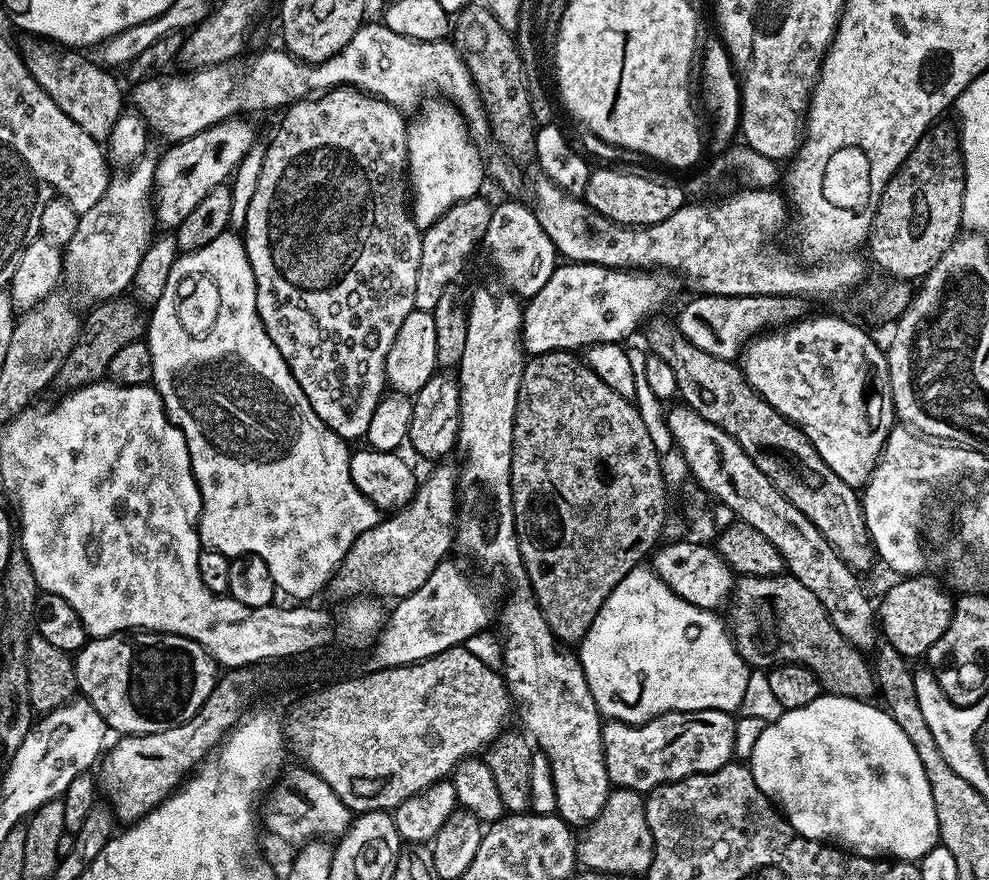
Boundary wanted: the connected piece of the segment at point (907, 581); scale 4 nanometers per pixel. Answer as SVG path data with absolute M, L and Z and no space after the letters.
M920 574L897 579L897 584L889 586L884 601L878 604L878 628L883 639L906 658L927 654L950 626L954 611L953 597L948 597L934 581L924 579L928 578Z

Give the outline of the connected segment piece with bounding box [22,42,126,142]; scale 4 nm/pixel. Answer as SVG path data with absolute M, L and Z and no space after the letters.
M32 42L22 48L24 65L30 74L54 98L54 102L74 121L86 134L90 134L97 142L107 141L112 127L118 122L126 108L126 92L111 76L107 67L95 60L87 60L80 50L69 50L52 42Z

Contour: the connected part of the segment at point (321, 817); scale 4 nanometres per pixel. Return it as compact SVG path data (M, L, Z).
M307 766L299 767L292 769L289 767L279 777L280 785L278 780L267 797L269 800L266 820L269 830L278 839L285 840L288 844L296 844L295 846L303 846L317 838L332 838L328 836L340 838L352 824L354 817L352 809L344 805L342 798L338 798L338 794L330 790L328 783L317 772L313 772Z

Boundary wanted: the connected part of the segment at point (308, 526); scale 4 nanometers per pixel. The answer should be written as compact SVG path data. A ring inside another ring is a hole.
M229 230L218 234L218 238L214 238L214 242L210 242L206 246L201 248L194 248L185 251L183 254L177 255L174 266L170 266L170 278L166 278L166 286L162 290L162 298L158 298L158 302L151 309L150 319L147 321L147 333L146 343L149 348L150 358L152 359L152 379L151 383L154 385L156 393L162 398L164 403L164 411L168 414L168 419L176 425L177 428L182 430L182 434L186 438L188 443L188 462L192 466L192 473L196 475L196 484L200 487L200 523L198 525L200 529L200 543L204 548L213 548L218 550L222 554L226 554L229 558L235 558L245 556L247 553L262 553L265 562L268 563L270 574L275 587L285 592L288 596L297 596L297 601L308 602L315 592L320 592L323 588L329 587L330 581L333 576L336 575L337 568L340 567L340 563L346 558L346 554L350 550L350 546L358 538L358 534L362 534L366 530L373 528L374 525L380 523L382 519L381 509L377 508L360 492L358 486L352 481L352 465L350 463L350 448L346 441L338 435L334 429L329 428L323 420L320 419L318 413L312 408L312 403L306 398L306 394L302 390L302 386L294 378L294 374L287 368L285 372L280 372L280 376L272 376L272 394L268 394L268 400L260 400L260 402L250 402L250 398L256 398L256 390L222 390L212 402L206 402L204 404L204 410L200 412L202 408L202 402L206 400L206 366L202 368L194 368L194 370L202 370L202 372L186 372L186 366L188 370L192 370L190 364L198 364L198 358L192 358L190 354L184 354L186 352L186 344L188 342L178 342L176 338L170 338L170 334L182 334L182 328L178 318L174 316L174 286L182 284L188 276L194 276L196 270L202 270L202 272L212 272L212 276L224 276L222 282L220 282L220 290L222 290L222 302L226 304L228 300L228 306L232 304L234 294L230 294L232 290L234 292L242 292L242 296L246 296L246 302L236 302L238 306L236 308L246 308L248 314L238 314L240 320L232 320L232 322L242 322L244 318L242 316L248 316L244 324L240 326L250 326L252 330L258 328L258 322L254 320L254 310L252 310L252 304L256 301L256 279L254 278L254 270L250 266L248 261L248 252L244 249L243 239L235 231ZM250 404L268 404L266 408L264 406L258 406L256 410L246 410L252 408Z

